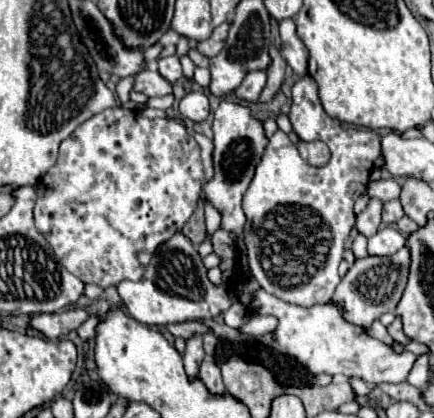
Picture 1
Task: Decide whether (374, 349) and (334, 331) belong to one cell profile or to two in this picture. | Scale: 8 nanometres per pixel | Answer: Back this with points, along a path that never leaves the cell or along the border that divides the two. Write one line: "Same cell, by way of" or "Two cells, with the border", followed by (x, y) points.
Same cell, by way of (335, 339)

